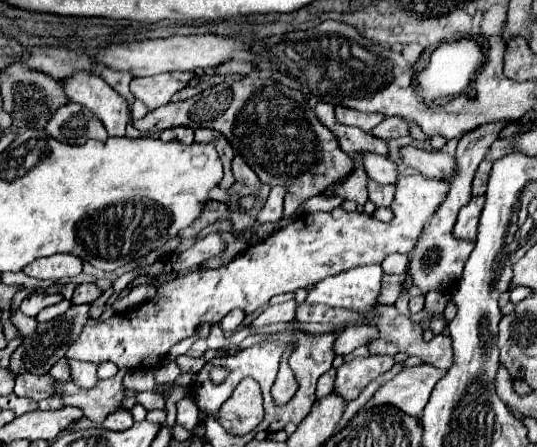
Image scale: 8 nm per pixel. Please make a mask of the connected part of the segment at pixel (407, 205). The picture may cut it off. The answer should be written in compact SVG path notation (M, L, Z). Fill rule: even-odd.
M411 175L401 177L397 183L395 201L391 205L395 217L389 223L381 223L359 211L345 211L343 207L329 213L301 215L271 237L251 245L225 267L187 271L173 281L159 283L159 293L135 309L115 313L107 321L87 319L81 335L71 343L65 357L91 361L95 365L113 361L119 369L155 369L175 343L191 337L203 323L219 323L237 307L245 313L253 313L279 293L297 291L301 287L309 289L321 279L347 269L381 263L391 253L409 253L447 193L447 181Z

